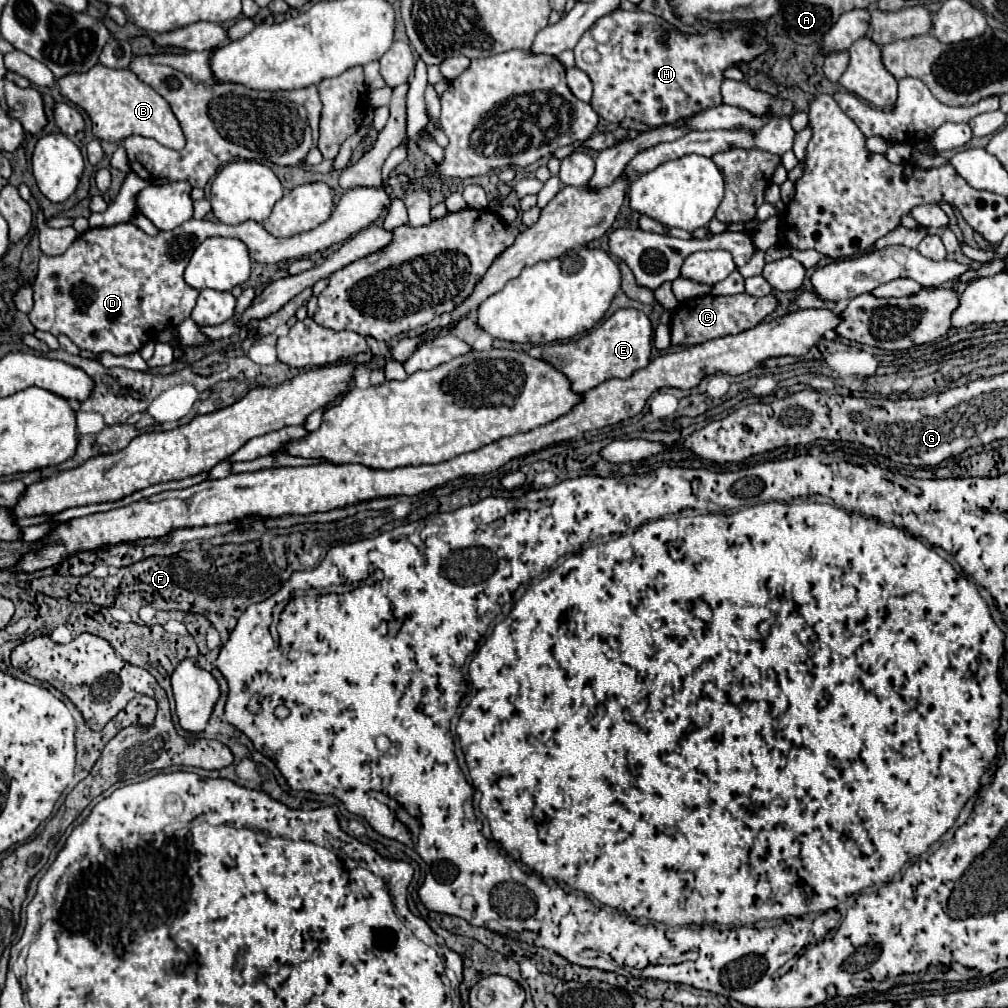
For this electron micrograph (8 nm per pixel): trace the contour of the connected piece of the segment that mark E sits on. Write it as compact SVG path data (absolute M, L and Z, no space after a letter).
M618 309L612 317L602 321L588 335L568 343L534 345L528 349L528 355L552 363L558 371L568 375L568 379L572 381L572 389L582 393L604 383L606 379L614 379L614 377L628 379L634 371L646 367L650 363L652 337L654 337L652 323L642 311Z

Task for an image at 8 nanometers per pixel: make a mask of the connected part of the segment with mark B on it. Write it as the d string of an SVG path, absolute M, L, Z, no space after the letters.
M94 65L88 73L66 75L58 79L58 89L74 105L82 107L92 119L92 133L104 141L124 141L130 135L156 139L164 147L182 149L186 137L178 119L174 117L168 101L160 97L150 85L142 83L130 69L110 69Z

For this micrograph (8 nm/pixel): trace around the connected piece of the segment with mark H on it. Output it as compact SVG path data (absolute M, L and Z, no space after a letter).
M618 9L612 15L604 15L598 19L586 35L574 47L576 67L580 67L590 81L594 83L594 95L590 105L594 111L612 125L620 125L624 119L640 121L648 127L662 127L668 123L676 123L692 117L694 113L716 107L722 103L720 83L724 79L724 69L734 63L752 61L760 53L768 49L764 25L758 21L744 23L732 31L710 29L702 35L680 35L672 25L664 19L644 13L644 11L622 11Z

